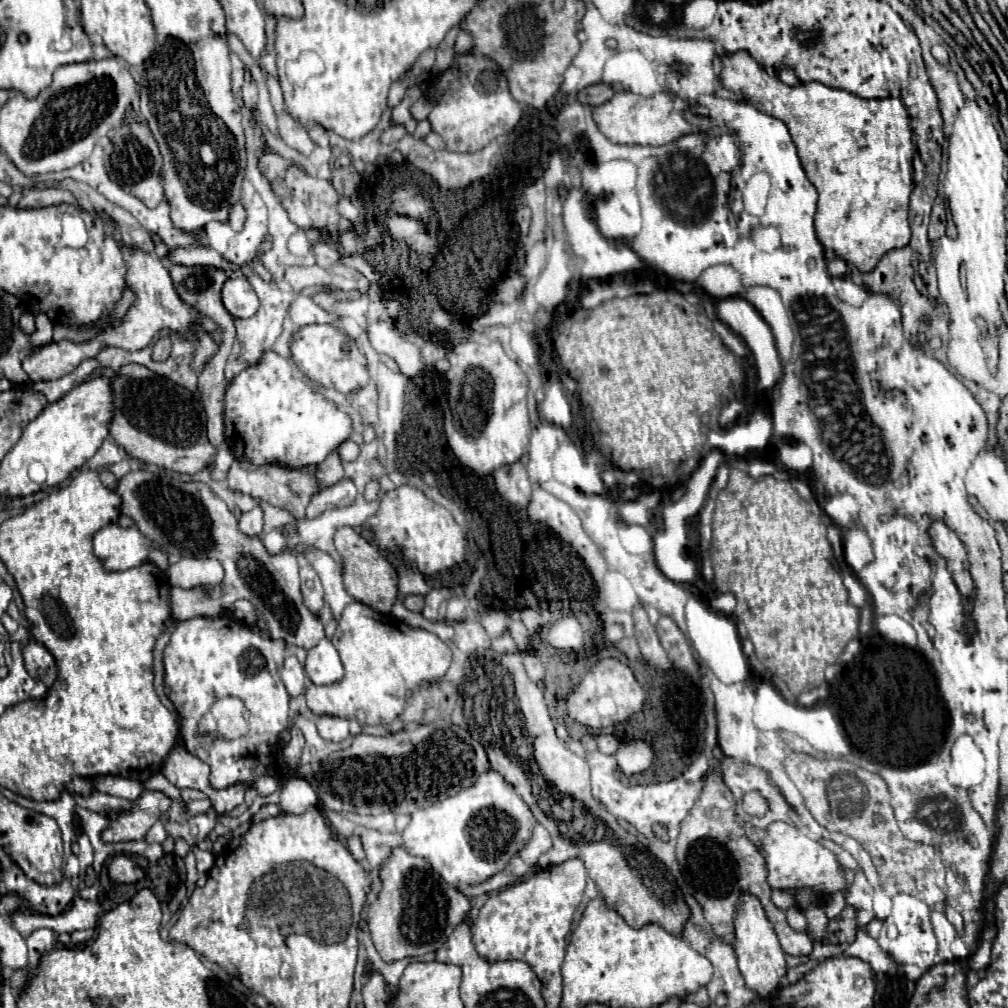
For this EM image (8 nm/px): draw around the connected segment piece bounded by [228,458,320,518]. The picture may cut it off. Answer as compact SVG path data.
M244 458L234 460L232 468L228 470L228 486L236 492L248 494L248 496L258 498L262 502L270 502L274 506L284 506L292 512L294 518L304 518L308 500L320 490L318 482L308 474L302 474L298 470L280 468L280 466L256 466Z

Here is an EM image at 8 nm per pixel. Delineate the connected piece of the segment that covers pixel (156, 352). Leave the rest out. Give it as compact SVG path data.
M160 338L156 344L154 344L154 348L152 348L152 358L156 360L156 362L164 362L168 356L170 356L170 338Z

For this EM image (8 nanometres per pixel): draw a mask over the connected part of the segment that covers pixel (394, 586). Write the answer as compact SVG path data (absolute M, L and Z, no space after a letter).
M348 526L336 530L334 546L342 556L346 592L354 600L368 604L372 610L376 610L380 614L390 614L390 610L398 598L398 574L396 574L394 566L374 546L370 546L356 530L352 530Z

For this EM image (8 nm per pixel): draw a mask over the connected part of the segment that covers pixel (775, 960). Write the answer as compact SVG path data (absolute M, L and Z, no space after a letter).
M742 892L736 904L736 918L734 918L734 952L738 958L738 968L748 984L748 988L756 990L758 996L766 998L774 994L780 980L786 976L786 960L776 938L776 932L754 894Z

